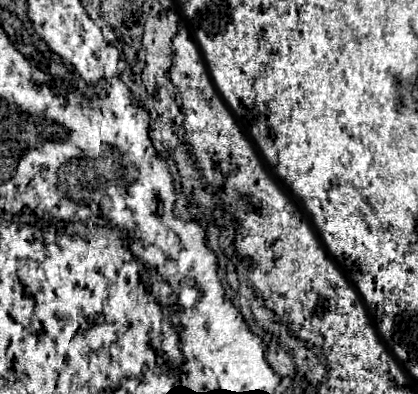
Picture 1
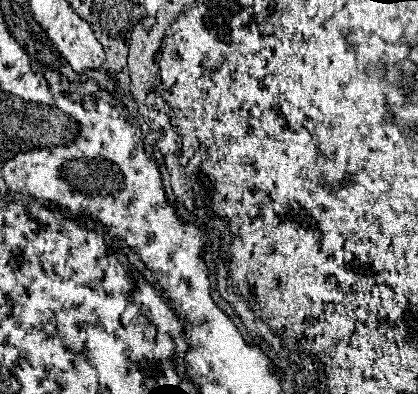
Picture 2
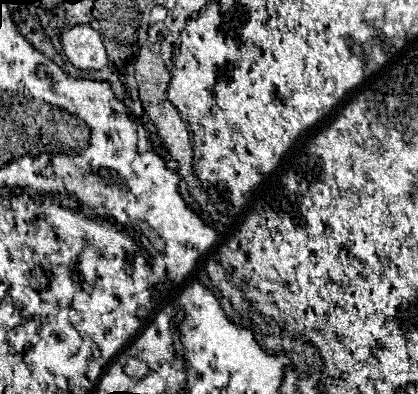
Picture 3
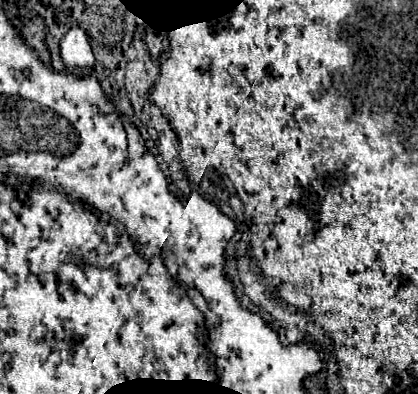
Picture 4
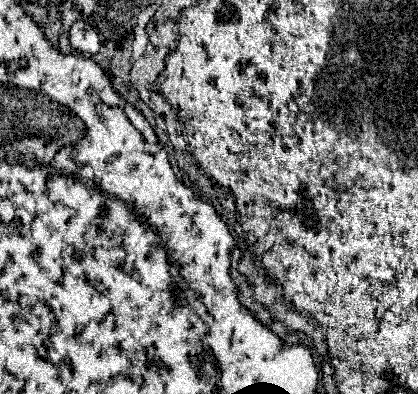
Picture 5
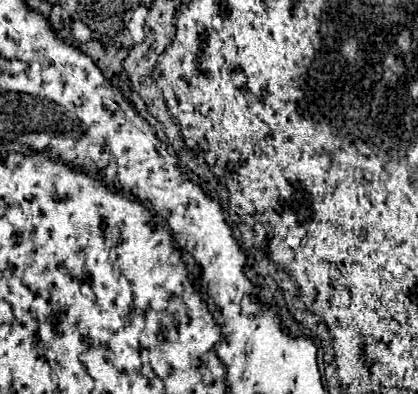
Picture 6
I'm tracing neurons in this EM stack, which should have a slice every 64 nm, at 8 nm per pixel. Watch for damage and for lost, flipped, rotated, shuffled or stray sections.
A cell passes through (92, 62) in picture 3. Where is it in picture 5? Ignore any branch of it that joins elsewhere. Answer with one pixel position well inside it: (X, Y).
(84, 39)

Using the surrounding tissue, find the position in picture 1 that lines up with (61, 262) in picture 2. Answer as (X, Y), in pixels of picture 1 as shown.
(68, 266)

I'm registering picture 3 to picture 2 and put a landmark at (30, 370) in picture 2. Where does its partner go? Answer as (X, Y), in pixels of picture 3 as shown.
(38, 377)

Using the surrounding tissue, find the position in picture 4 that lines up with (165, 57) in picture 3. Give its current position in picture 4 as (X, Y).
(149, 57)

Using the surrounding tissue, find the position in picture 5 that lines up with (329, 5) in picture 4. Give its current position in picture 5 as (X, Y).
(323, 13)

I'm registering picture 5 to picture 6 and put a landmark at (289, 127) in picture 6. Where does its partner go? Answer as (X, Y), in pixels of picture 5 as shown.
(294, 131)

